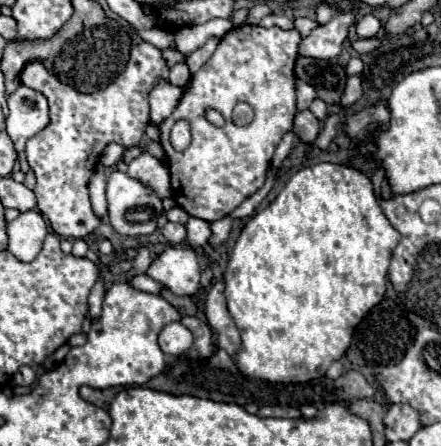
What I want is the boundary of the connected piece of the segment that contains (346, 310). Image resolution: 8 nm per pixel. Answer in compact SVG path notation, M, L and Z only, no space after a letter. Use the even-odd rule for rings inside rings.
M318 163L318 165L310 165L300 169L298 173L294 173L290 177L290 181L284 185L284 189L280 191L280 195L260 213L256 213L246 227L242 229L236 247L228 259L228 269L224 273L226 279L226 299L228 299L228 311L240 331L242 343L240 349L234 355L234 363L236 367L248 375L248 377L256 377L262 381L270 381L270 383L304 383L310 379L318 379L324 377L330 363L340 359L346 349L352 343L352 335L354 329L358 327L358 323L364 319L364 315L382 301L384 291L386 291L386 273L388 273L388 263L390 263L390 253L392 249L398 245L400 235L398 231L388 223L386 215L382 213L374 191L372 191L372 183L370 179L352 169L352 167L344 167L344 165L332 165L332 163Z

